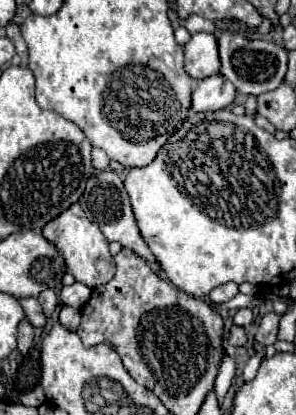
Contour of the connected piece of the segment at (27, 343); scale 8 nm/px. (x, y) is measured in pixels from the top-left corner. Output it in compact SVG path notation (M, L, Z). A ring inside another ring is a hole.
M25 319L25 321L19 325L19 345L17 345L17 349L19 349L21 355L25 355L25 353L31 349L31 345L33 345L33 327L31 327L31 323Z

